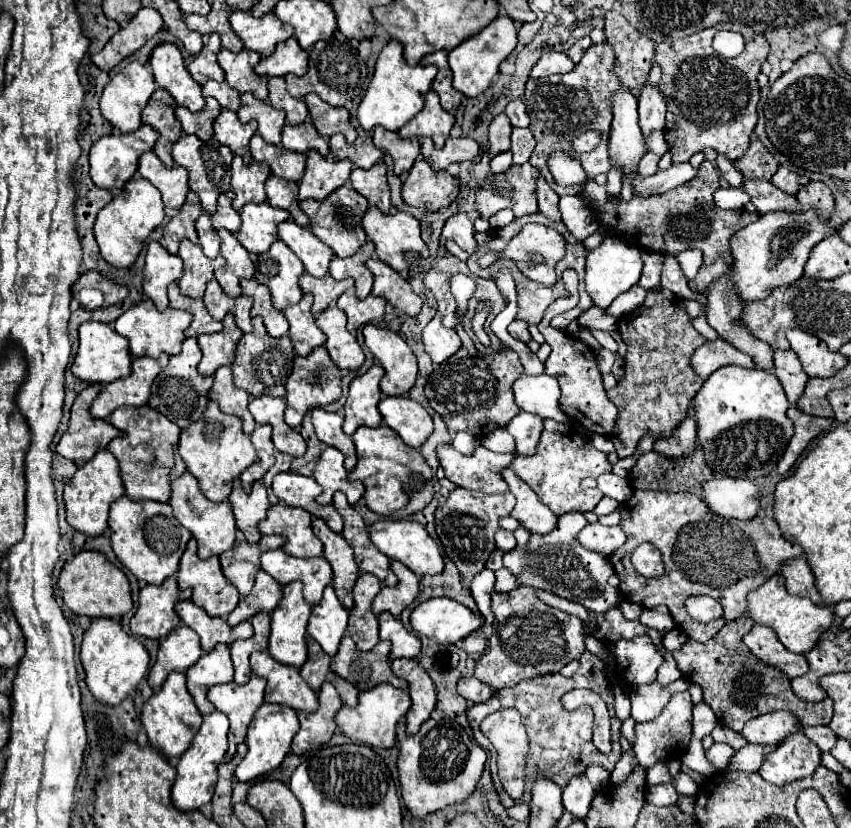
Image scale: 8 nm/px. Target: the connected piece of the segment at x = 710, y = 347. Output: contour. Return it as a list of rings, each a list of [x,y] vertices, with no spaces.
[[[723,339],[703,343],[699,349],[695,349],[695,353],[691,357],[691,367],[701,379],[707,379],[713,371],[717,371],[725,365],[755,367],[753,359],[747,353],[735,349],[731,343],[727,343]]]

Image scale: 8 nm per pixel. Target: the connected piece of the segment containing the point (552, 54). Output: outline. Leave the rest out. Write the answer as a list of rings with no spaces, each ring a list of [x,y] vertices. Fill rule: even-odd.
[[[549,51],[543,53],[541,59],[535,63],[531,77],[545,77],[545,75],[553,75],[553,73],[567,73],[569,69],[573,69],[575,63],[559,51]]]

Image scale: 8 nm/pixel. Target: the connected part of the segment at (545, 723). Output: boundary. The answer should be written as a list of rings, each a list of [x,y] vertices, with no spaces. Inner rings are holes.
[[[585,651],[579,661],[581,661],[581,667],[571,679],[565,679],[561,673],[553,673],[553,675],[543,675],[543,677],[535,677],[535,679],[529,679],[529,681],[521,681],[519,685],[515,685],[511,689],[495,691],[495,697],[499,699],[501,707],[517,707],[523,713],[527,735],[529,735],[527,767],[531,767],[531,781],[535,781],[537,777],[545,777],[545,779],[551,779],[557,785],[565,787],[567,781],[573,775],[583,773],[589,763],[599,763],[605,769],[613,771],[615,763],[621,759],[621,753],[623,753],[621,745],[619,745],[621,721],[617,719],[615,709],[613,709],[611,685],[609,685],[607,677],[601,673],[603,663],[599,661],[599,657],[591,655],[589,651]],[[577,687],[593,689],[595,693],[599,693],[603,697],[603,701],[609,707],[609,713],[613,717],[613,721],[611,721],[613,751],[609,755],[599,753],[597,747],[593,745],[593,741],[591,741],[591,719],[577,717],[575,713],[569,713],[567,709],[563,709],[563,705],[561,705],[561,695],[571,691],[571,689],[577,689]]]

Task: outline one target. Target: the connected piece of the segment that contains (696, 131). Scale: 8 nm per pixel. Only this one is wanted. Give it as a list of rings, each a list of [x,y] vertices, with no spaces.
[[[733,23],[727,25],[727,29],[735,29],[745,37],[745,51],[735,59],[725,59],[711,47],[717,27],[719,25],[683,39],[667,39],[655,47],[653,59],[663,69],[661,89],[667,99],[665,141],[673,155],[673,163],[689,161],[691,155],[707,147],[717,153],[727,153],[727,157],[735,161],[745,153],[757,123],[757,75],[761,73],[761,63],[767,59],[769,45],[763,35],[747,25]]]

